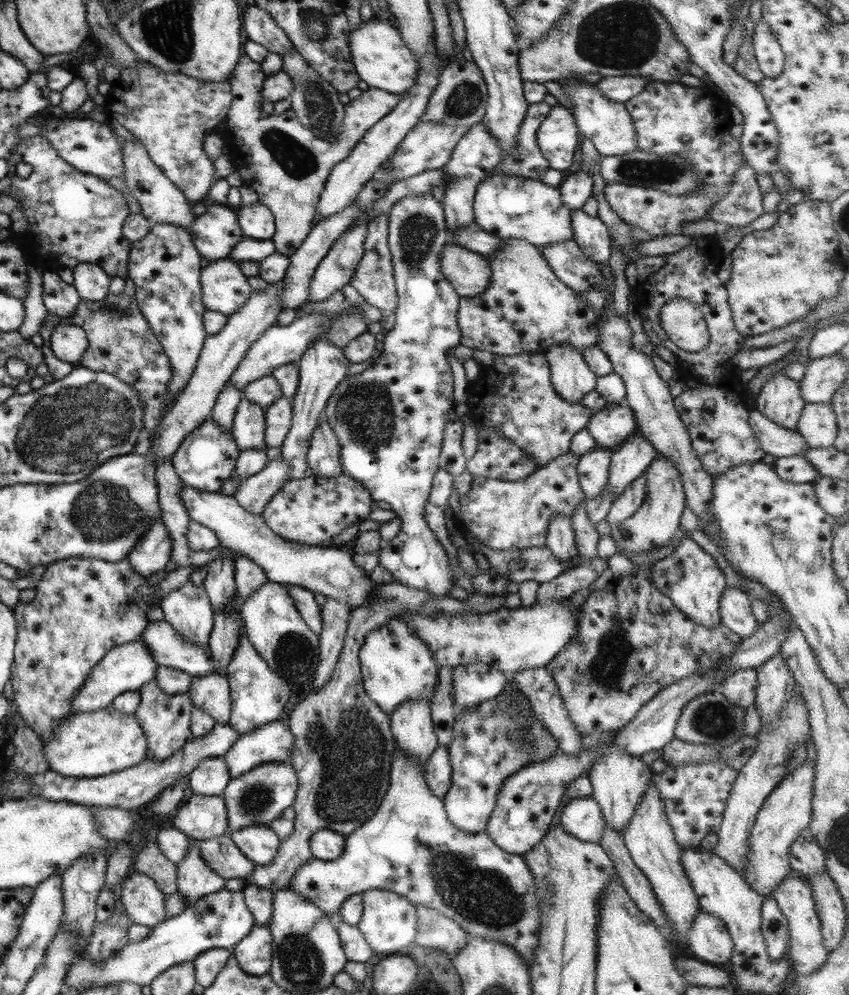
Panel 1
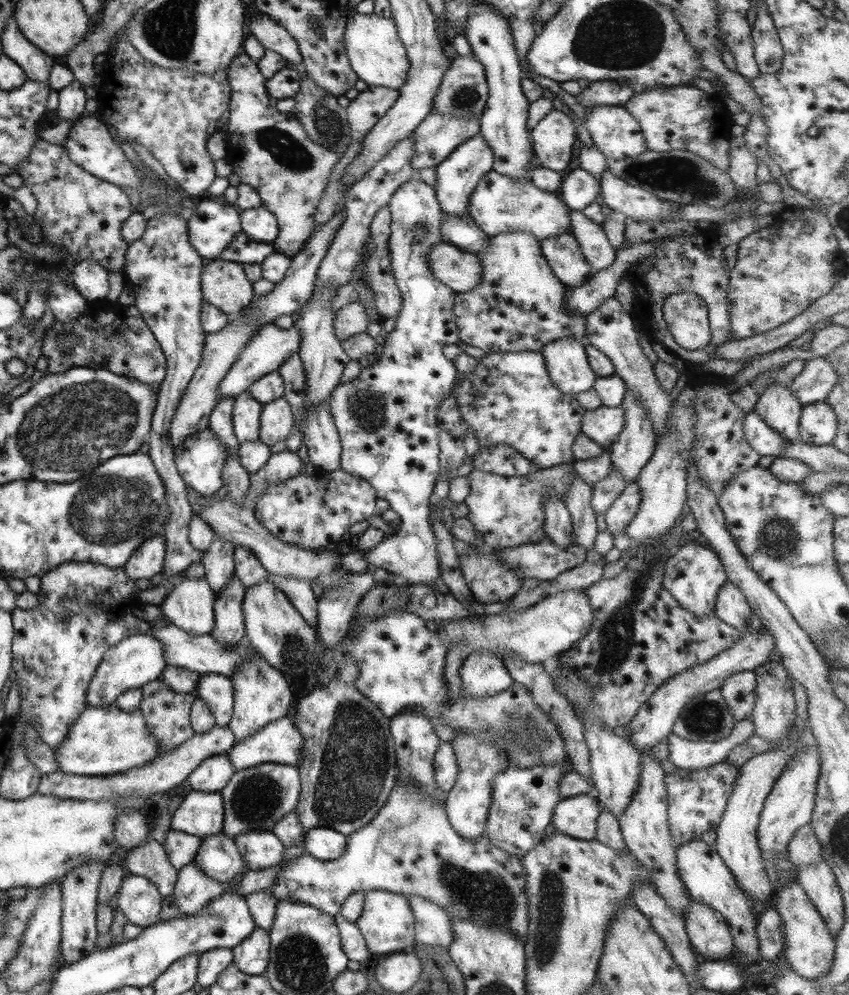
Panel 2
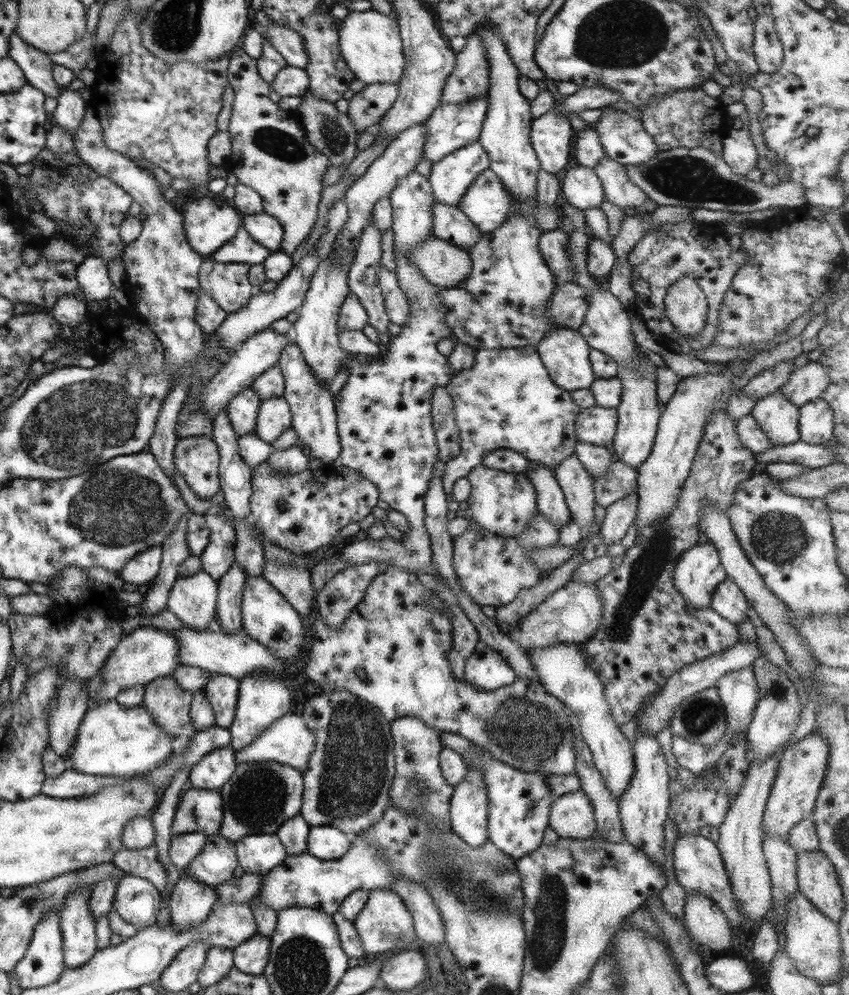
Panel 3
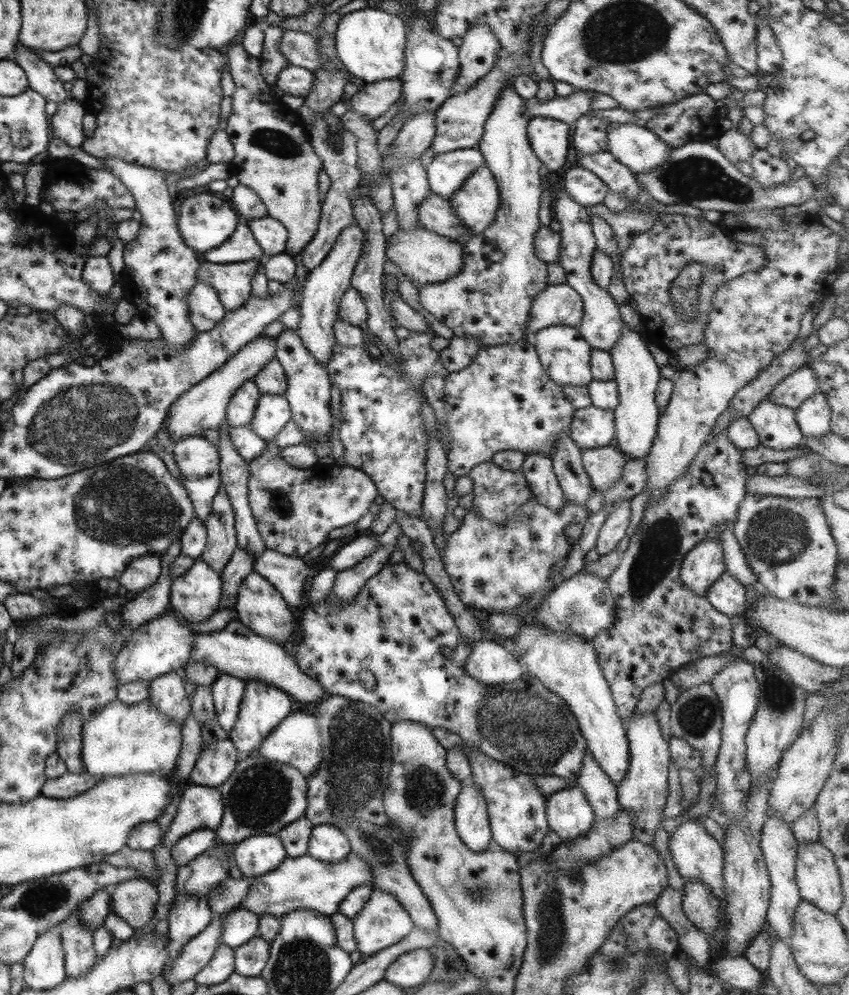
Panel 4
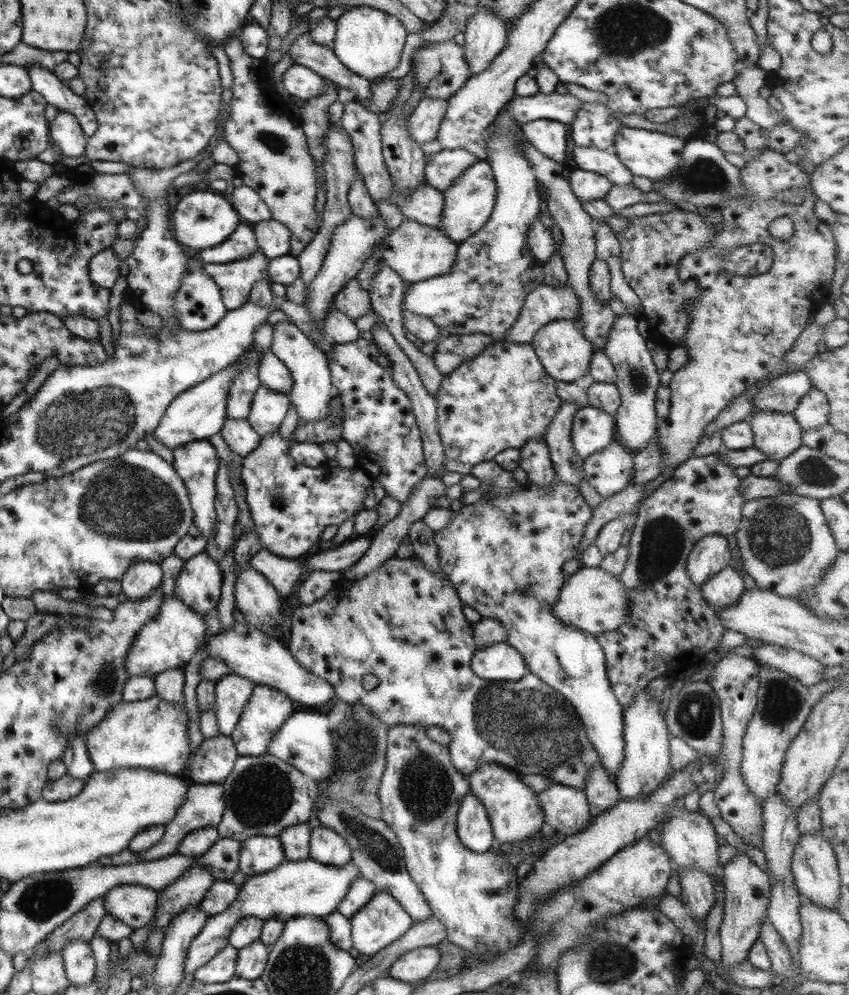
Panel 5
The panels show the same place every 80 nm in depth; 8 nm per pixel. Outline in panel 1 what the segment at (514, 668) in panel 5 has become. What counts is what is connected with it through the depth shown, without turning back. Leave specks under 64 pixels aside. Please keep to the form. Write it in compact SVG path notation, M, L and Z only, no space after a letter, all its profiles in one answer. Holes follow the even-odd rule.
M482 662L468 664L467 666L460 664L451 669L451 696L454 704L466 708L497 696L497 693L501 692L501 689L508 682L508 676L499 672L496 668L485 666Z

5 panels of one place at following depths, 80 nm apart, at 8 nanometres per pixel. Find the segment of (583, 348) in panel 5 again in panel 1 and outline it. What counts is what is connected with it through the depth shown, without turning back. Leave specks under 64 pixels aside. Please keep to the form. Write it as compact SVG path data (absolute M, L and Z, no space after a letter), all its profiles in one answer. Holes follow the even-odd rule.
M555 346L543 356L550 370L550 383L565 402L577 404L594 389L596 376L575 348Z

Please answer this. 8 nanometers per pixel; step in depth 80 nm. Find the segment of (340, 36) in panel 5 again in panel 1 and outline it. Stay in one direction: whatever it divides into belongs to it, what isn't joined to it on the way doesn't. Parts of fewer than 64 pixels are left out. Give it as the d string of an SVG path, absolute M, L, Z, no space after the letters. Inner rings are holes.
M379 18L361 21L357 29L350 31L349 48L359 80L369 87L378 88L389 94L401 95L415 85L420 64L391 22Z

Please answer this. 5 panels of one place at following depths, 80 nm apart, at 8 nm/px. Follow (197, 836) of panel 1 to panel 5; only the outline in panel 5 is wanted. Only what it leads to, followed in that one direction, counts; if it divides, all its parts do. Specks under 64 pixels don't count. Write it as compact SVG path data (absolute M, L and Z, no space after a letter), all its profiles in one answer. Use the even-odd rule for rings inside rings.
M189 783L185 802L174 812L173 820L164 826L163 836L156 845L136 853L138 860L141 860L141 862L150 861L175 854L179 841L189 832L206 827L217 827L217 824L221 821L223 809L224 799L221 784Z

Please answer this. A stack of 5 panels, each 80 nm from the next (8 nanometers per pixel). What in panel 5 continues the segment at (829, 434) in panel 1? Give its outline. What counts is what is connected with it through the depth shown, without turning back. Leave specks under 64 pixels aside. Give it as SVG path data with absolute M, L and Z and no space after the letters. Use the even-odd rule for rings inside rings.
M812 388L793 409L792 416L801 431L819 429L828 424L828 402L826 396L816 388Z

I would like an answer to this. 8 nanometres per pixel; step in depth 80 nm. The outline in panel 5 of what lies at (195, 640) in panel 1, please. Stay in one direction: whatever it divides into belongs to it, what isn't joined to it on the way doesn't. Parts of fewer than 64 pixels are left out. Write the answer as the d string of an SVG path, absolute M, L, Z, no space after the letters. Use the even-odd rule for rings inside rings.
M199 552L184 562L171 593L189 610L207 614L218 603L221 585L222 574L218 564L211 561L205 552Z

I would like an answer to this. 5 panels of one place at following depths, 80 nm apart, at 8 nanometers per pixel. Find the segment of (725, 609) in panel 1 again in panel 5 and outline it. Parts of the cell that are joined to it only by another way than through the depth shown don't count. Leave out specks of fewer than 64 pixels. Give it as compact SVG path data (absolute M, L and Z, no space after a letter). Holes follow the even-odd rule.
M731 566L714 574L699 588L707 604L714 608L725 608L735 604L745 589L739 573Z

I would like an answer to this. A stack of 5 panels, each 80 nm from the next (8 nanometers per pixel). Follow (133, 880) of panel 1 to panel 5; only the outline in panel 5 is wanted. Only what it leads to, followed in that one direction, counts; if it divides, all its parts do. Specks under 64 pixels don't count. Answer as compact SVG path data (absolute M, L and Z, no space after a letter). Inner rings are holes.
M120 884L103 896L103 910L133 930L141 928L155 914L156 894L145 885Z

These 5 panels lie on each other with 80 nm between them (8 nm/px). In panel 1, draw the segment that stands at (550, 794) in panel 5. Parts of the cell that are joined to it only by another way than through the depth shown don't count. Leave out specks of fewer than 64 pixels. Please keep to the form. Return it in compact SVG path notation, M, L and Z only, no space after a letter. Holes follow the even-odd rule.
M590 797L569 800L559 816L559 828L581 842L598 844L603 824L600 806Z

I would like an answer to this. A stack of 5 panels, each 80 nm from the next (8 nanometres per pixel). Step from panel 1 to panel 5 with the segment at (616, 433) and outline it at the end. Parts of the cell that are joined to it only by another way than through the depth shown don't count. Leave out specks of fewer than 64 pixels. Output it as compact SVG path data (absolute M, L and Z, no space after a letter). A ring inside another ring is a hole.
M579 404L579 410L574 413L570 429L570 439L577 456L583 460L592 452L605 448L613 439L614 425L613 418L607 412L593 408L588 404Z

